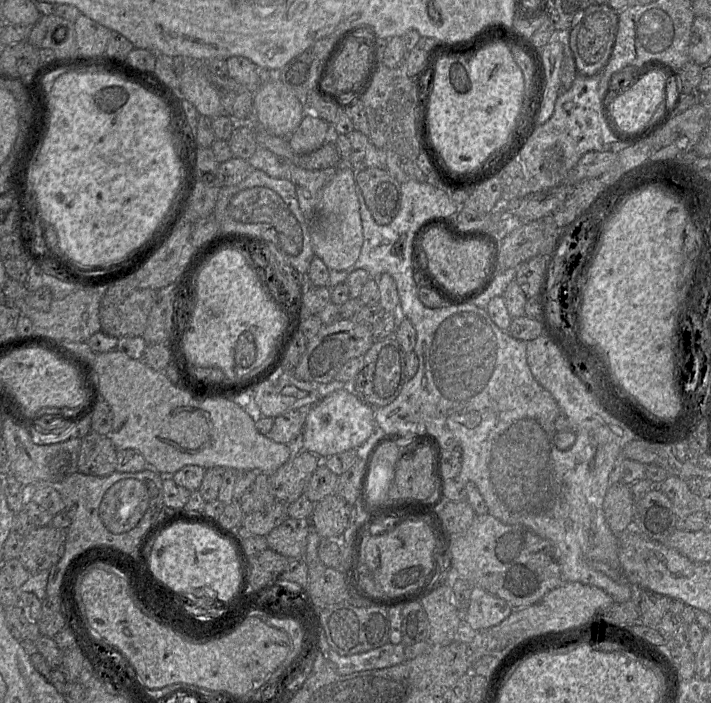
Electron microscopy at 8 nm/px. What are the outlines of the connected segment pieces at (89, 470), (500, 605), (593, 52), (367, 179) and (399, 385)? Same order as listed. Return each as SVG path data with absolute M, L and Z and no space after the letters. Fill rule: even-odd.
M90 433L82 439L78 472L104 477L116 471L118 449L110 436Z
M473 586L464 632L476 632L493 627L508 617L512 611L513 608L504 599Z
M592 3L577 14L568 30L568 46L579 74L593 75L616 41L615 15L608 3Z
M354 167L356 169L356 185L362 191L367 208L379 225L389 224L400 207L400 185L386 168Z
M395 335L375 341L362 357L363 366L349 387L359 399L372 408L381 408L392 403L406 383L405 354Z

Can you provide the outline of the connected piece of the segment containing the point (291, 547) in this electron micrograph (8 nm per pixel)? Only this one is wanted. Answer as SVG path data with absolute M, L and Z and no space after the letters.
M288 517L265 536L267 547L288 559L302 559L307 545L308 533L308 519Z

